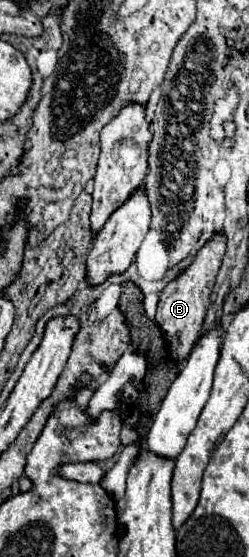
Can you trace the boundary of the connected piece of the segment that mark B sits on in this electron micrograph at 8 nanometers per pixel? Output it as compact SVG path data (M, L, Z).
M217 232L199 252L197 256L193 258L193 262L177 276L173 278L165 290L161 292L161 298L159 298L159 306L157 306L157 324L163 328L165 332L165 340L169 342L169 350L171 350L171 356L177 360L177 362L183 362L185 356L193 350L199 334L201 334L201 326L203 326L203 318L205 318L205 312L207 312L207 306L209 306L209 296L213 292L213 286L215 286L215 278L217 278L217 272L219 272L219 266L221 266L221 260L223 260L223 254L225 254L225 242L227 242L227 236L223 232Z

